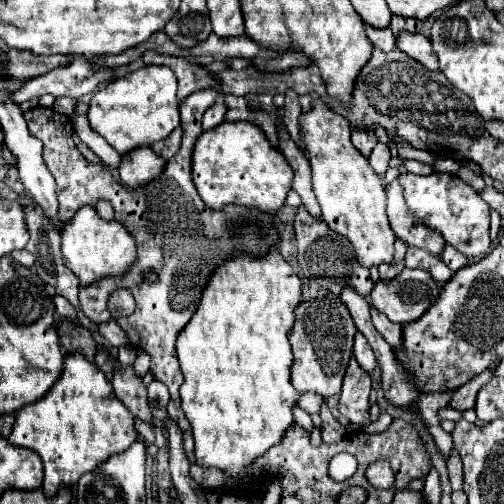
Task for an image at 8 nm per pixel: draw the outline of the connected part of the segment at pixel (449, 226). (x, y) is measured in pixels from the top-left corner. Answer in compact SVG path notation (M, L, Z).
M411 172L399 174L399 184L403 186L403 196L407 208L427 226L437 230L447 244L463 252L465 256L481 256L489 250L489 206L485 200L455 174L431 174L417 176Z

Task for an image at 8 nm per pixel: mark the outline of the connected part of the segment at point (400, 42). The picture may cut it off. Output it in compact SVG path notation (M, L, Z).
M401 30L401 34L397 36L397 48L401 52L405 52L407 56L411 56L413 60L425 64L425 68L429 70L439 70L439 64L437 64L437 56L431 48L431 42L427 36L419 34L419 32L407 32L407 30Z

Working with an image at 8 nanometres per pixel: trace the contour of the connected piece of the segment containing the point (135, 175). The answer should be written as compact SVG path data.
M135 148L125 154L119 166L121 184L129 188L139 188L149 184L149 180L157 178L165 170L165 160L157 156L151 148Z

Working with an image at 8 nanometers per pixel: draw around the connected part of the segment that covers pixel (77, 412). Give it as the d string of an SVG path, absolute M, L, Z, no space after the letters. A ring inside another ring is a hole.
M81 354L65 358L65 368L57 384L37 402L15 412L9 442L37 452L43 460L45 496L53 496L61 486L75 486L85 472L93 472L97 464L109 460L117 452L125 452L133 440L139 440L133 428L133 414L121 404L105 374L87 362Z

